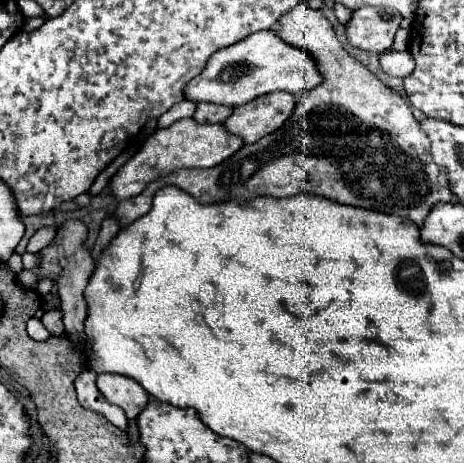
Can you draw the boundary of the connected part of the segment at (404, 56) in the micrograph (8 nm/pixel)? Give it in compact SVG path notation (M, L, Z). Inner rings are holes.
M403 50L403 52L385 52L385 54L381 54L381 68L389 76L405 78L405 76L409 76L415 70L415 60L413 60L409 50Z

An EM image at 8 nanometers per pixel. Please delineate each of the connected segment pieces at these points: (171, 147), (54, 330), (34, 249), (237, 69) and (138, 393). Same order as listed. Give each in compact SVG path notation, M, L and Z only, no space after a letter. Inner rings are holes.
M181 118L169 128L157 130L153 136L147 138L143 148L123 164L117 174L111 178L111 192L119 198L133 198L141 194L153 180L169 176L173 170L181 168L213 168L233 156L243 146L239 136L227 132L223 124L197 124L193 118Z
M55 308L55 310L49 310L43 314L41 318L43 326L49 330L49 334L53 336L63 336L63 322L61 322L61 310Z
M43 227L35 232L30 238L26 251L30 253L37 253L41 249L47 247L54 240L57 233L55 227Z
M261 30L233 46L227 46L221 52L215 52L209 58L205 70L189 82L189 88L185 88L185 98L195 102L215 102L235 108L247 104L257 96L277 90L299 96L305 90L319 86L321 82L323 76L317 70L315 60L309 54L305 54L305 50L281 40L281 36L277 36L275 30Z
M99 374L97 388L105 400L119 406L129 420L137 418L141 408L149 402L149 394L137 382L121 374Z

